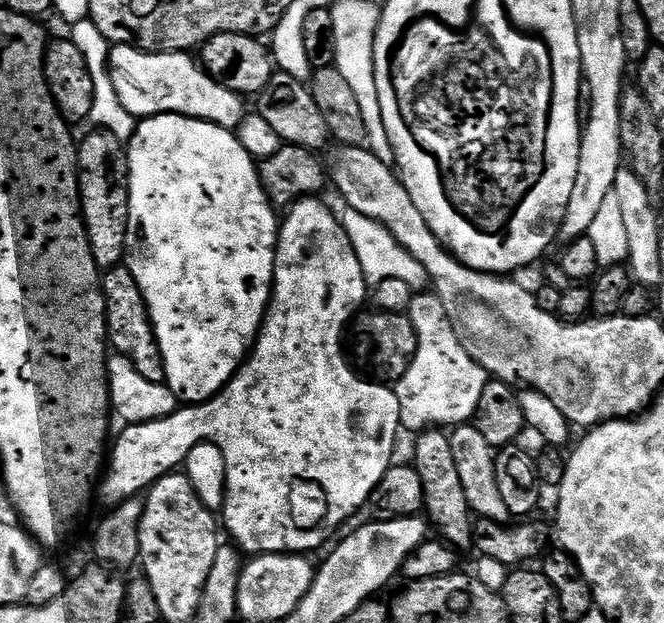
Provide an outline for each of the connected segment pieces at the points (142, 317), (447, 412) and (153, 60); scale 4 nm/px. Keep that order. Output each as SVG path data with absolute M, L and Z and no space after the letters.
M116 274L105 275L102 280L104 317L108 327L107 343L115 355L125 356L130 362L134 362L134 370L138 370L138 374L142 374L142 378L163 384L166 381L166 366L162 362L162 350L158 346L158 338L152 329L152 319L146 302L132 276L112 275Z
M424 290L409 302L406 314L416 331L416 353L402 378L394 385L397 394L399 409L401 410L400 427L405 433L419 434L433 426L459 426L469 423L478 410L482 390L488 385L490 379L487 370L478 366L474 358L462 346L460 335L454 330L450 318L446 314L446 306L442 306L439 296L435 291Z
M121 42L109 51L108 67L112 74L118 102L137 118L156 115L184 115L190 119L209 120L228 129L239 129L246 109L245 97L222 86L204 69L195 55L186 52L149 52Z

